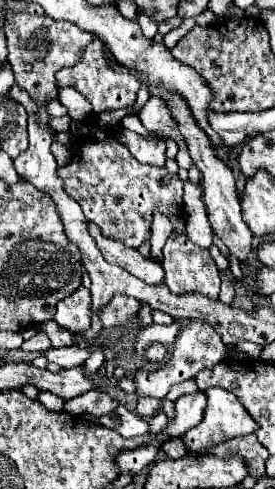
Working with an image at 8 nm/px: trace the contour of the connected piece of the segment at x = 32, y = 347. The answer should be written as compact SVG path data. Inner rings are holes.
M36 332L36 336L22 342L22 350L32 352L32 354L44 354L48 348L50 348L50 340L44 332Z

